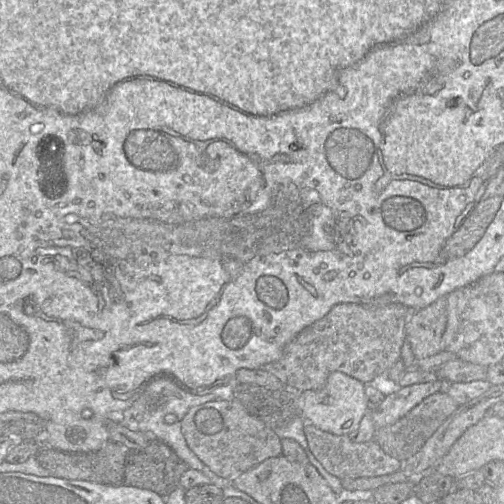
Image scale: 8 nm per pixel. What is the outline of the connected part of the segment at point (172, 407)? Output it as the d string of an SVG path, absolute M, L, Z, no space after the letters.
M161 377L159 379L154 379L151 383L149 383L137 400L129 408L125 409L123 413L118 416L114 416L114 418L132 431L143 432L153 438L159 437L165 440L174 449L174 452L187 463L189 468L204 473L207 477L209 477L212 484L223 489L232 485L232 480L216 475L194 454L187 445L187 442L182 434L181 421L185 414L196 405L222 397L230 397L230 387L231 386L217 387L207 394L192 394L183 389L172 379L168 377Z

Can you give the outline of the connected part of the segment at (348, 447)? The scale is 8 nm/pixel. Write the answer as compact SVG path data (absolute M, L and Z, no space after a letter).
M309 422L304 424L304 434L315 458L332 475L345 478L375 477L402 469L403 462L386 454L375 440L353 442L348 435L336 435L320 430Z

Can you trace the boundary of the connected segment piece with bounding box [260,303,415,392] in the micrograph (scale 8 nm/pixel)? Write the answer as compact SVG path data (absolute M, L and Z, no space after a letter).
M341 303L333 306L330 311L321 319L317 320L316 322L312 323L311 325L304 328L296 337L294 337L285 347L283 350L282 356L275 362L269 364L265 367L260 368L269 368L283 383L284 387L287 389L291 389L295 392L303 392L307 390L318 390L321 389L324 384L326 383L327 377L333 371L343 372L348 374L364 384L367 383L375 383L375 381L384 378L384 373L396 362L401 358L401 349L403 343L406 339L406 322L409 319L412 311L407 306L400 304L400 303L390 303L379 307L366 307L361 304L357 303Z

